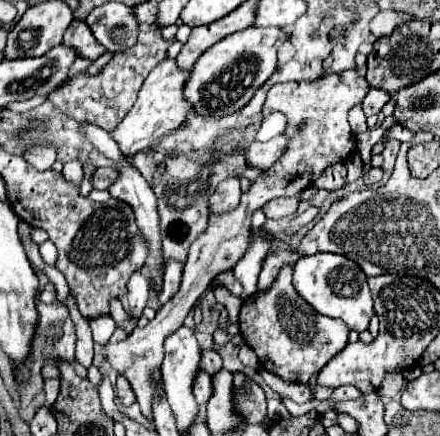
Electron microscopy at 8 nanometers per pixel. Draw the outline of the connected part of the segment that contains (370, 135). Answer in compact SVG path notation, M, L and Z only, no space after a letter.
M386 116L386 118L384 118L384 122L382 122L380 126L374 126L372 130L366 130L364 134L360 134L360 136L356 138L356 144L358 144L358 154L362 156L364 164L370 164L372 146L374 146L378 140L382 140L382 136L386 134L386 130L388 130L390 126L394 126L394 124L396 124L394 116Z

